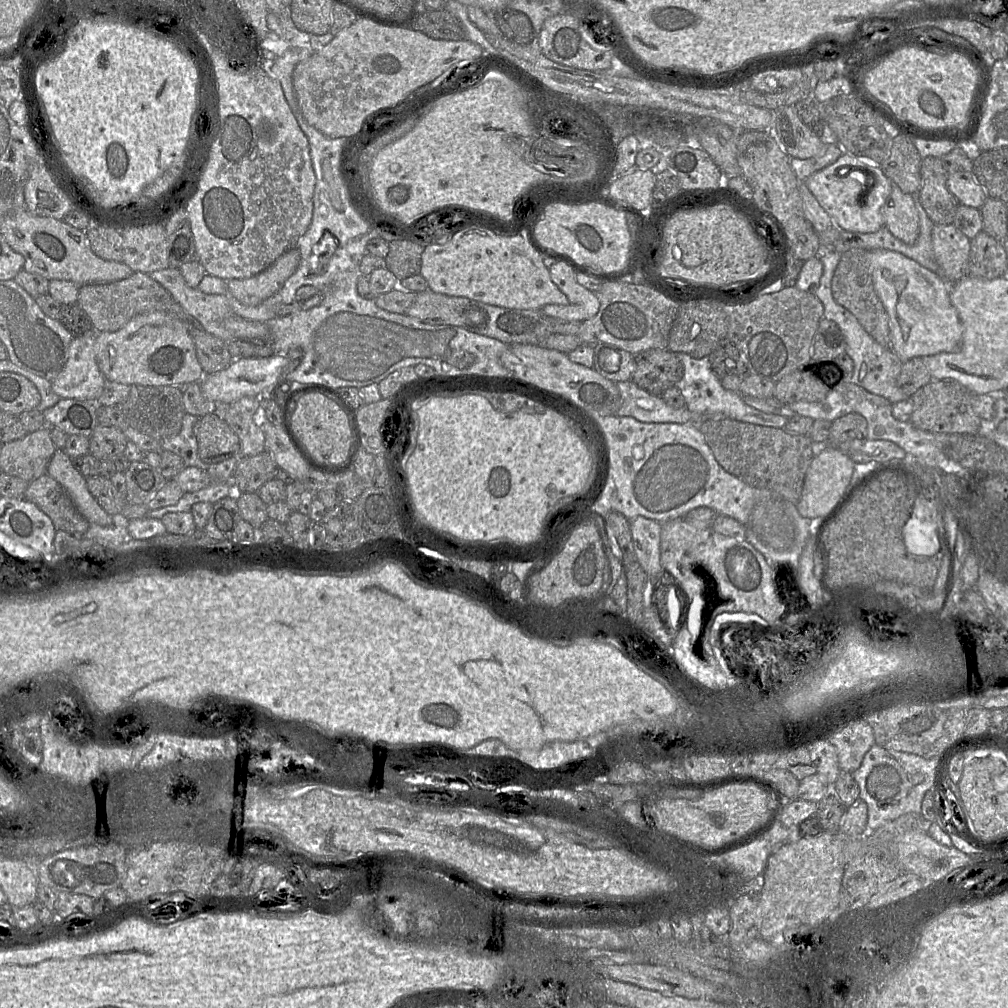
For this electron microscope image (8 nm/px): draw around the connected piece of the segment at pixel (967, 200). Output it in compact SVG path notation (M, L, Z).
M957 171L950 173L947 179L950 192L959 204L981 209L988 199L988 192L977 181L973 171Z

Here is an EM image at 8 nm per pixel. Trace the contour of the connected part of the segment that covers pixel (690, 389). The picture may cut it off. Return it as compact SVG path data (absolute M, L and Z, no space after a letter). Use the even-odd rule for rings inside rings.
M676 352L677 358L684 366L684 375L676 384L685 400L686 408L690 411L709 418L730 418L756 425L784 428L789 418L778 414L768 414L745 403L742 395L723 387L720 378L712 371L710 357L695 358L683 352Z

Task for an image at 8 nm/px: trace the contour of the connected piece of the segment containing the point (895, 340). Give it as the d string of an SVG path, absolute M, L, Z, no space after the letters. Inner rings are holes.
M890 249L868 251L867 263L889 316L892 350L902 363L915 357L955 352L960 349L965 331L963 317L959 307L952 300L949 281L940 272L934 272L914 258Z

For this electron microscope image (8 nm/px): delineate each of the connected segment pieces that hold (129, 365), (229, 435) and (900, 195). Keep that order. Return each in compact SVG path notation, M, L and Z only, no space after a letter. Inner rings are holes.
M164 311L139 314L117 331L98 333L95 354L106 380L127 385L186 386L205 375L189 329L179 318Z
M216 413L199 417L194 425L198 453L205 463L218 464L241 457L242 442L225 419Z
M892 181L892 191L884 203L885 226L907 243L914 243L920 234L920 217L912 193L904 192Z

